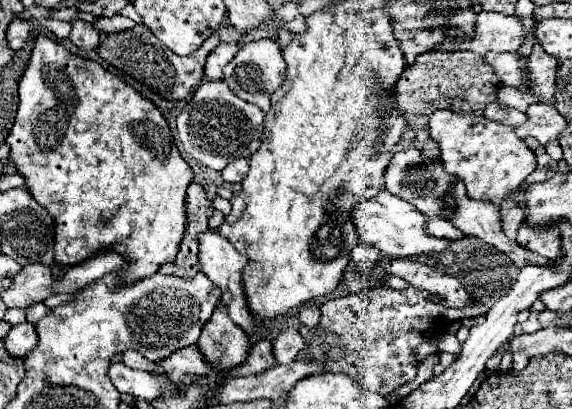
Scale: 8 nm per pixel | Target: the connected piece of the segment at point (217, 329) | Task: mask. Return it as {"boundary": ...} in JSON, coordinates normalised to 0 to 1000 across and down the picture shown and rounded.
{"boundary":[[[388,741],[378,746],[364,795],[357,795],[346,848],[385,907],[420,892],[437,853],[434,819],[399,775]]]}

